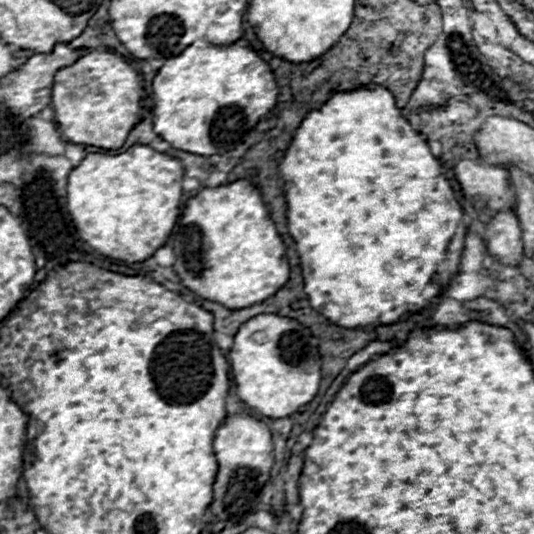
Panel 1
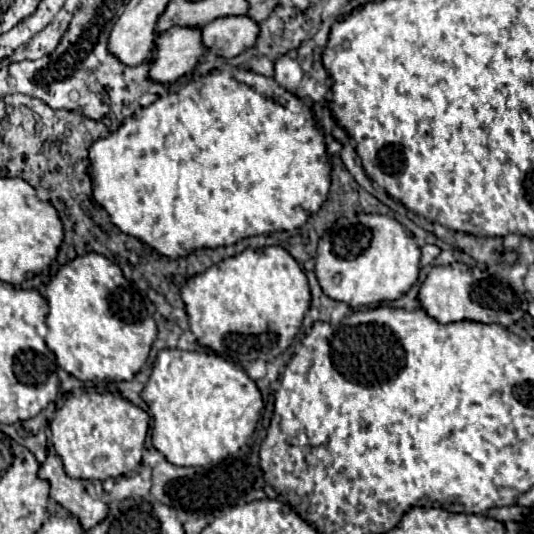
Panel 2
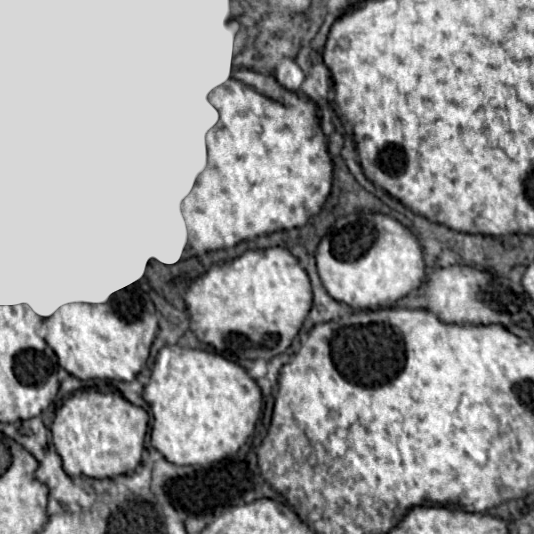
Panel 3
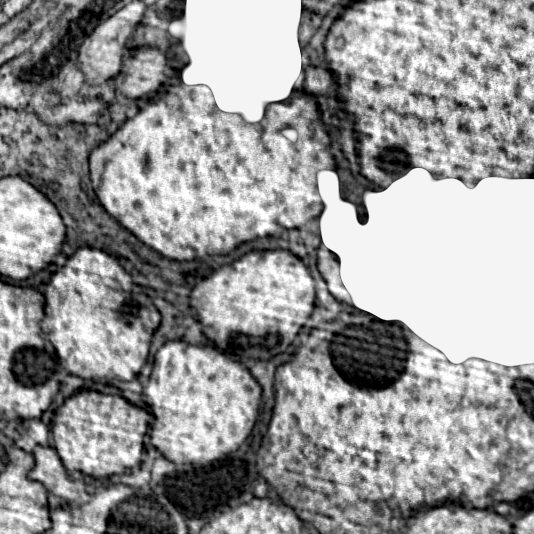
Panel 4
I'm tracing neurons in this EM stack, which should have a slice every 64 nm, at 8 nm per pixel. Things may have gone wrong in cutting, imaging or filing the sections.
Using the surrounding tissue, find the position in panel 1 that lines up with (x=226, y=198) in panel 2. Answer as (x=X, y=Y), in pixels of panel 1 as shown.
(x=336, y=225)

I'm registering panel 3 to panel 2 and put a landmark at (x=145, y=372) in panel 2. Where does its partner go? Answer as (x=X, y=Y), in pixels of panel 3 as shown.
(x=145, y=372)

